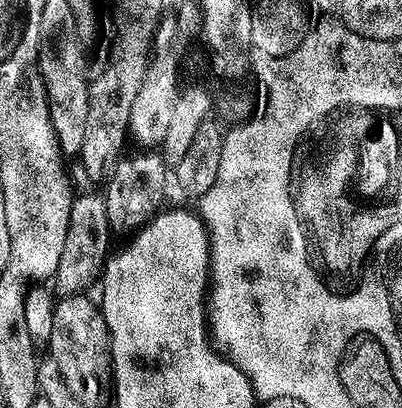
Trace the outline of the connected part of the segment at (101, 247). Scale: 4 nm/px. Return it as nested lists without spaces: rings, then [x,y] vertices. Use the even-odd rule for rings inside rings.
[[[103,194],[80,195],[72,200],[70,225],[66,229],[66,241],[62,244],[62,257],[58,257],[58,269],[54,276],[57,296],[78,295],[87,292],[92,282],[101,278],[106,258],[109,256],[108,218]]]

